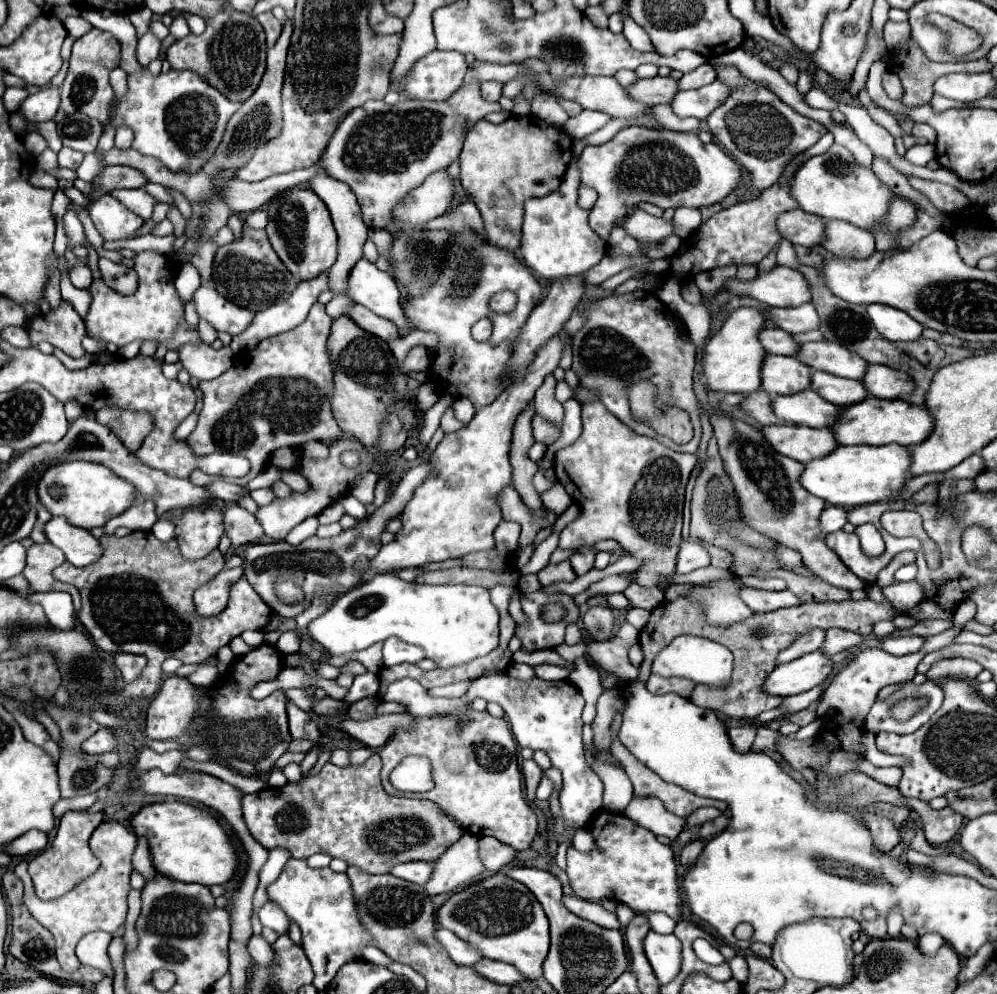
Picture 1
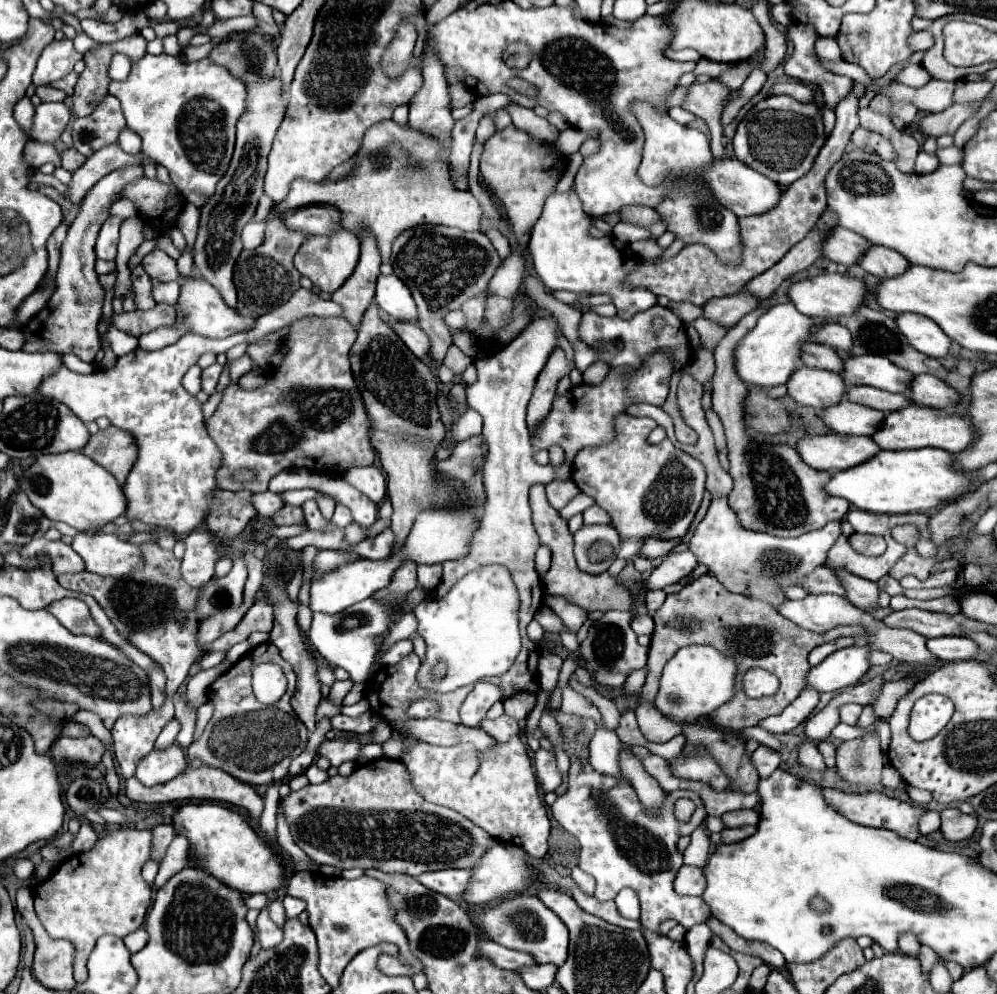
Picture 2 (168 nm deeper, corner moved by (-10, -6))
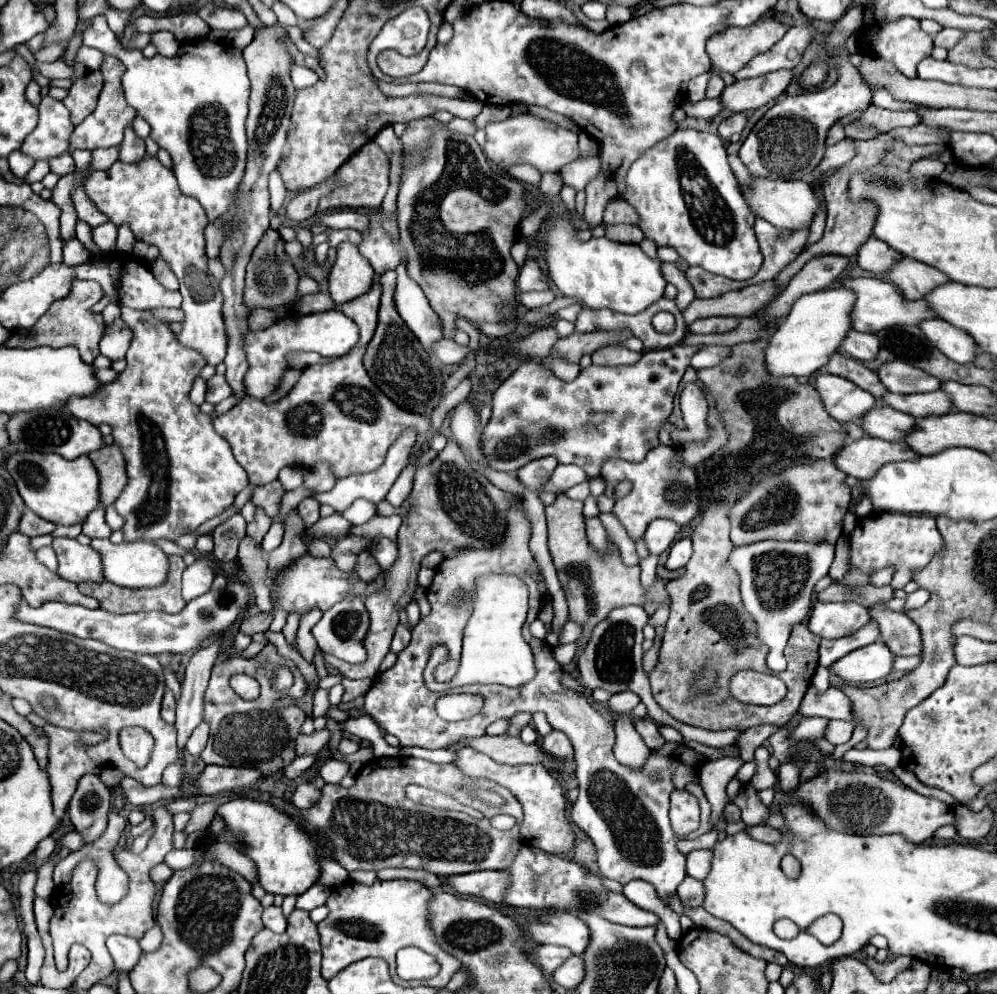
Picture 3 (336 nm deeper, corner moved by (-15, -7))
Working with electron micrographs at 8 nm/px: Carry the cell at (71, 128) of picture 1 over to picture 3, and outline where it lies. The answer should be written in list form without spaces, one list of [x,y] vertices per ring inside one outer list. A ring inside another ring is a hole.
[[[105,56],[105,62],[101,66],[101,72],[103,72],[105,84],[103,84],[103,90],[99,94],[99,104],[97,104],[95,112],[89,114],[71,132],[71,136],[69,136],[69,150],[97,150],[97,148],[119,146],[123,142],[123,130],[137,116],[137,112],[133,108],[129,108],[129,104],[127,104],[127,100],[123,96],[123,88],[121,88],[121,76],[125,72],[123,64],[117,58],[113,58],[113,56]]]

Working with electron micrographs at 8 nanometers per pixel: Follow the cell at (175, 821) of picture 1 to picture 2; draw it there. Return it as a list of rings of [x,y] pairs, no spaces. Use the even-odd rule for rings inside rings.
[[[190,803],[174,811],[172,827],[190,841],[190,865],[214,875],[226,887],[240,893],[270,893],[282,885],[284,867],[280,857],[236,811],[216,803]]]

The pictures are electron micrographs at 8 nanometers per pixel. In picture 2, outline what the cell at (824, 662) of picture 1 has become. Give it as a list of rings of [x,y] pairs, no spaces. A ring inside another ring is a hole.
[[[846,647],[828,655],[820,665],[808,671],[806,689],[828,693],[856,685],[868,667],[868,647]]]

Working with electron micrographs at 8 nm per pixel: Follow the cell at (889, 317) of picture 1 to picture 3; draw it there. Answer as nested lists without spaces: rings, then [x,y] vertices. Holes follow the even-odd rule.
[[[925,320],[919,324],[925,336],[953,362],[971,364],[977,356],[977,344],[967,336],[967,332],[957,332],[945,320]]]

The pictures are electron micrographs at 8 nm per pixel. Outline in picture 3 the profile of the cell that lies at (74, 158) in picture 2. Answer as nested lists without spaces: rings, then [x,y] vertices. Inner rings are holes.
[[[61,154],[57,158],[51,158],[49,160],[49,166],[51,166],[51,172],[63,176],[63,174],[71,174],[75,170],[75,164],[73,164],[73,158],[69,154]]]

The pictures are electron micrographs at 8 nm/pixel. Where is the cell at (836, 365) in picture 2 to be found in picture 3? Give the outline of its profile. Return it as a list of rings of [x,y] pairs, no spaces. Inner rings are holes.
[[[839,352],[831,356],[831,362],[825,366],[825,370],[827,370],[829,374],[847,378],[847,380],[851,380],[853,384],[857,384],[859,388],[871,392],[875,398],[879,398],[879,400],[877,400],[879,404],[883,404],[883,396],[889,392],[889,390],[881,384],[879,376],[877,376],[873,370],[869,370],[863,362],[859,362],[859,360],[855,360],[855,358],[849,358],[849,356],[843,356],[843,354],[839,354]]]

